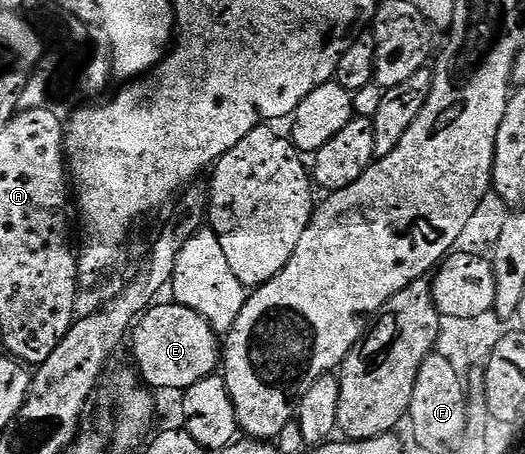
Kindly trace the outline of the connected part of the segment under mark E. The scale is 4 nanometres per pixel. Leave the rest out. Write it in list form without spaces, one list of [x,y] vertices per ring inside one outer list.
[[[157,303],[138,317],[130,330],[130,345],[131,341],[132,357],[140,368],[139,380],[152,391],[157,391],[156,389],[183,391],[194,387],[194,383],[213,376],[222,361],[222,341],[210,323],[190,307],[175,303],[169,305]]]

